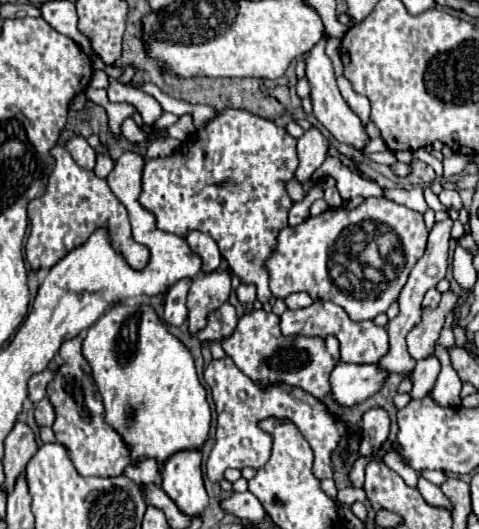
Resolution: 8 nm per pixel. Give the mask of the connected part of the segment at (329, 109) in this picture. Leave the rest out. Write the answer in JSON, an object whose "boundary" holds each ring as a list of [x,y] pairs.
{"boundary":[[[323,35],[323,39],[303,55],[303,61],[305,61],[305,77],[309,81],[309,87],[311,87],[311,103],[313,103],[313,115],[315,119],[331,131],[331,135],[341,141],[341,143],[349,143],[353,145],[355,149],[363,151],[365,143],[369,141],[363,125],[361,125],[361,119],[347,107],[345,99],[341,97],[339,89],[337,89],[337,83],[335,83],[335,73],[333,73],[333,67],[331,67],[331,59],[325,55],[325,45],[327,45],[327,35]]]}

